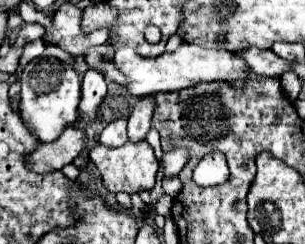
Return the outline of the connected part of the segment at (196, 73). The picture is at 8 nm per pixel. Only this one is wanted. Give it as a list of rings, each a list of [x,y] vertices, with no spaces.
[[[180,43],[174,53],[162,53],[158,57],[140,57],[132,47],[116,49],[116,67],[126,75],[126,89],[134,97],[144,97],[160,91],[178,91],[192,87],[200,81],[242,81],[248,75],[246,63],[230,51],[224,49],[204,49],[194,43]]]

